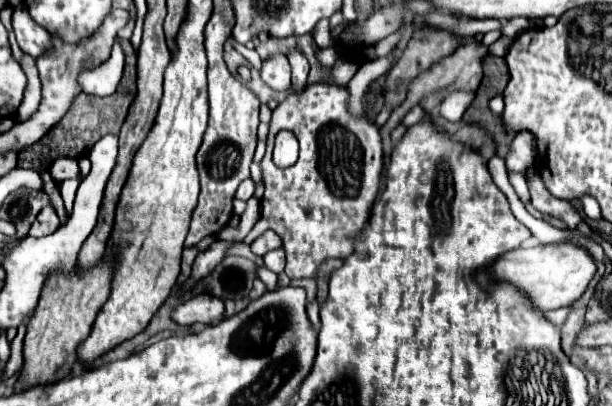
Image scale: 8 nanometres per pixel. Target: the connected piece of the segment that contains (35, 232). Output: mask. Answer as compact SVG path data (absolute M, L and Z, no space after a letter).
M46 206L38 214L38 218L34 220L34 224L30 228L30 236L48 236L48 234L56 232L58 228L60 228L60 220L58 220L54 208L52 206Z

